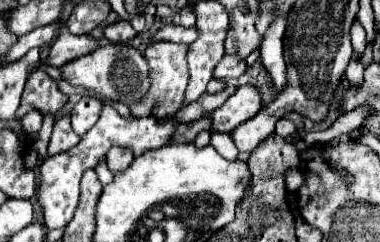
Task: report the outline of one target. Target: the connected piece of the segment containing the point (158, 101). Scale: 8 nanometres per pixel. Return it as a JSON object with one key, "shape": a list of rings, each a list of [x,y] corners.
{"shape":[[[159,41],[159,43],[153,43],[151,47],[147,47],[143,57],[147,59],[147,65],[149,65],[151,87],[149,87],[147,95],[143,95],[143,99],[139,99],[139,103],[135,103],[135,107],[129,107],[131,115],[133,117],[157,117],[157,119],[169,117],[171,119],[183,105],[183,95],[185,95],[185,89],[189,83],[187,45]]]}

